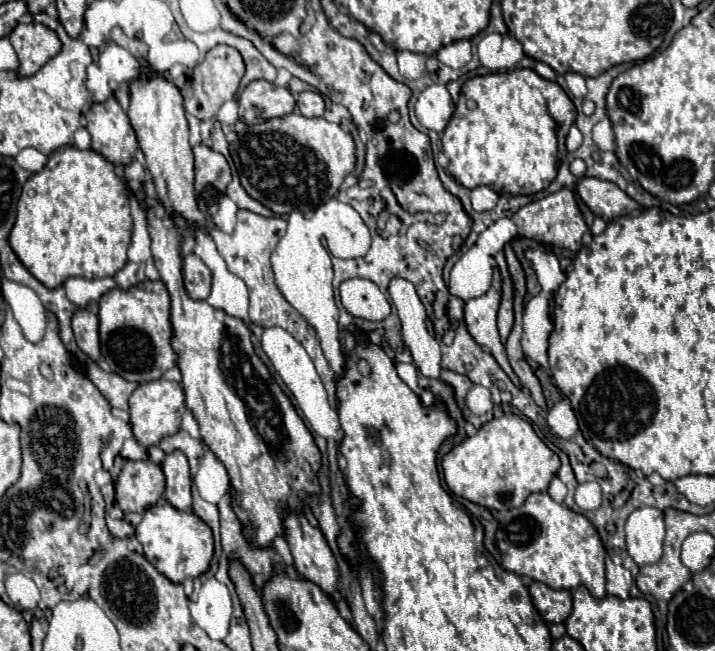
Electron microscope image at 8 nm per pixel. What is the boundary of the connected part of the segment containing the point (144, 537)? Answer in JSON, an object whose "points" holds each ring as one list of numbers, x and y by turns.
{"points":[[158,502,144,512,140,524,136,526,136,538,144,548,146,560,158,572,178,584,184,582,186,576,196,578,206,572,214,554,212,530,194,512,176,510,168,502]]}

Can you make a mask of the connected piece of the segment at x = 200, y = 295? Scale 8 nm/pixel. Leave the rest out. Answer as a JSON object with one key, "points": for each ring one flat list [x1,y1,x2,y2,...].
{"points":[[192,252,184,258,184,286,188,296,194,300,204,300,210,292,210,282,212,282,212,272,208,266]]}

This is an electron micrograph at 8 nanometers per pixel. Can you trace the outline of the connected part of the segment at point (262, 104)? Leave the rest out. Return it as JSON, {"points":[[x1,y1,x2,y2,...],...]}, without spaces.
{"points":[[254,80,244,88,238,104,240,118,246,124,260,124,290,114,296,108,296,98,288,88,280,88,266,80]]}

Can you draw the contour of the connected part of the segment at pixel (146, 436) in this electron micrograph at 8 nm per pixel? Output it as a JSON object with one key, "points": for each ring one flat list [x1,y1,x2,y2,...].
{"points":[[158,378,138,384,138,388,130,396,130,426,136,442,148,448,152,444,158,444,164,436,172,436,172,432,178,432,184,408,184,392,178,382]]}

